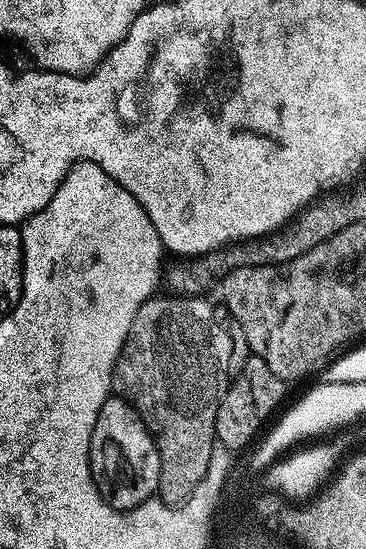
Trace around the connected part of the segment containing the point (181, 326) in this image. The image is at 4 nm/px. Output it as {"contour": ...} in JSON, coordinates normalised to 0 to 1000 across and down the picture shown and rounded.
{"contour":[[[423,539],[407,543],[383,561],[383,568],[372,568],[372,583],[361,583],[361,597],[339,619],[339,634],[328,641],[322,654],[311,659],[311,681],[306,687],[309,716],[333,723],[385,758],[393,772],[410,783],[410,792],[429,803],[432,821],[437,823],[437,874],[432,876],[429,905],[451,914],[456,922],[489,922],[492,916],[511,914],[525,903],[536,882],[546,882],[546,874],[557,874],[557,867],[568,860],[568,845],[579,838],[579,823],[590,811],[585,796],[590,750],[623,701],[623,689],[612,679],[612,661],[623,656],[623,632],[617,628],[623,619],[601,607],[601,597],[590,597],[585,588],[585,557],[577,552],[563,552],[566,545],[552,539],[473,541],[440,543],[440,539]]]}

